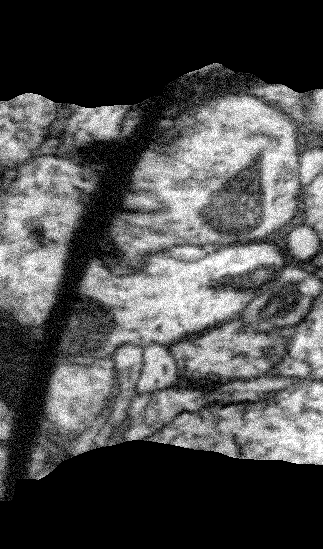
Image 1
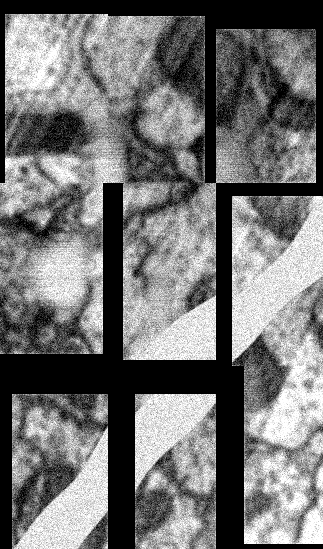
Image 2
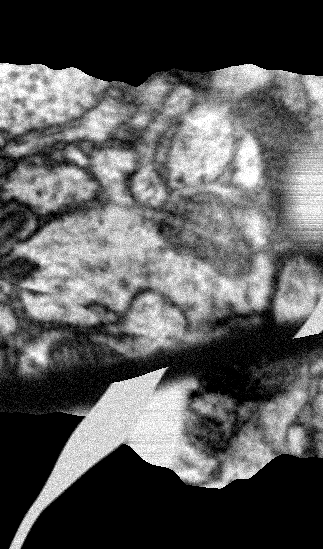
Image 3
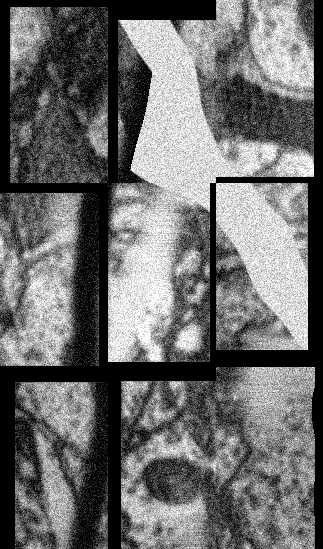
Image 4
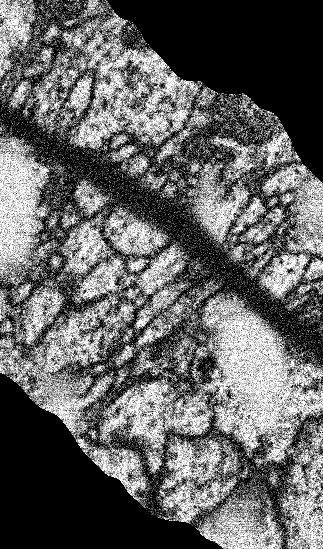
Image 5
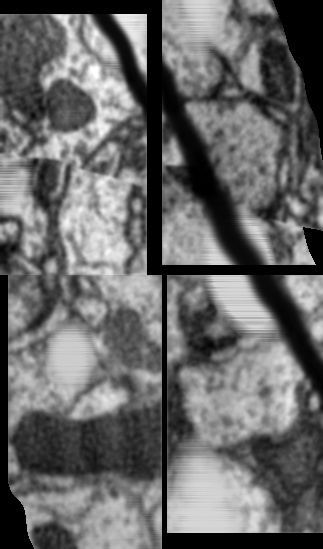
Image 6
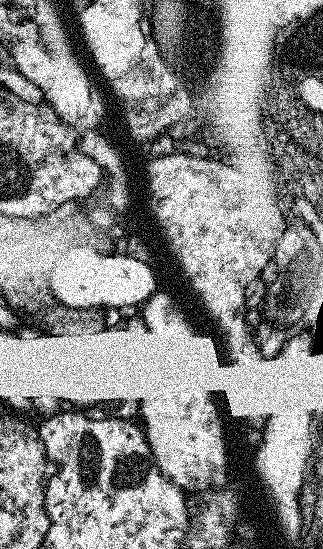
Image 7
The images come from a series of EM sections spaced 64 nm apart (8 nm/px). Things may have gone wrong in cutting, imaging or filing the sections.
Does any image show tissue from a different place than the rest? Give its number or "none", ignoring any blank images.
5

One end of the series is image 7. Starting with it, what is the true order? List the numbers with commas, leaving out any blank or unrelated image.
7, 2, 4, 6, 3, 1

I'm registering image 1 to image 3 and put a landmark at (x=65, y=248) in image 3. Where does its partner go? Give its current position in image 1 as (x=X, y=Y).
(x=210, y=301)

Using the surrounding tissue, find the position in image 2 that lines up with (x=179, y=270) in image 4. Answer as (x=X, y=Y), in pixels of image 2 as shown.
(x=86, y=230)

